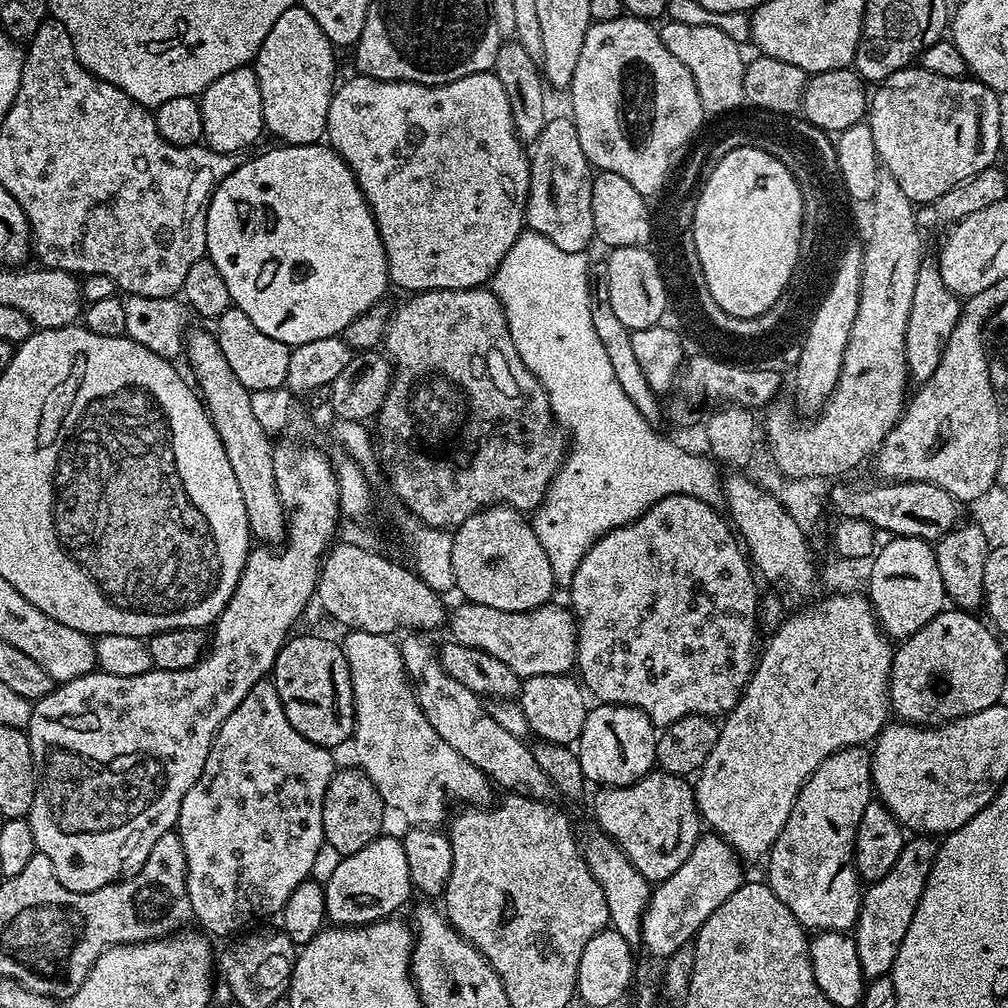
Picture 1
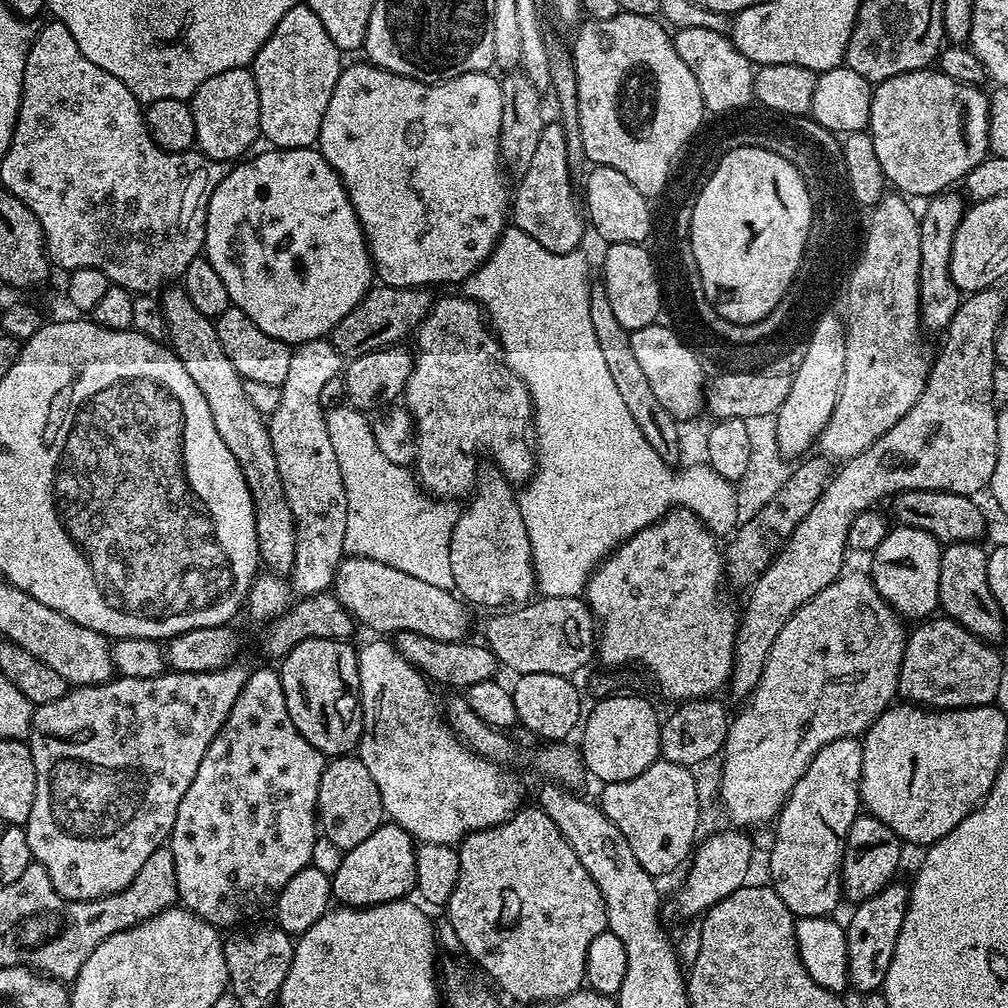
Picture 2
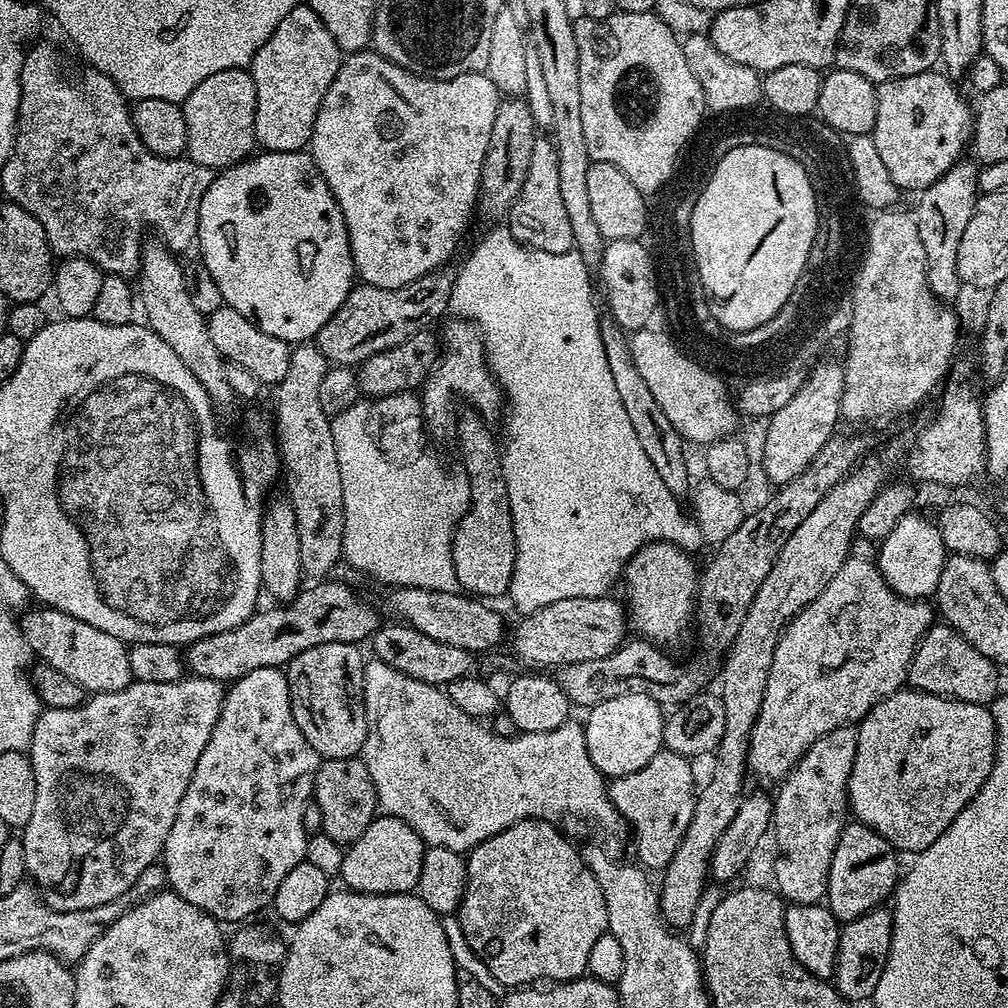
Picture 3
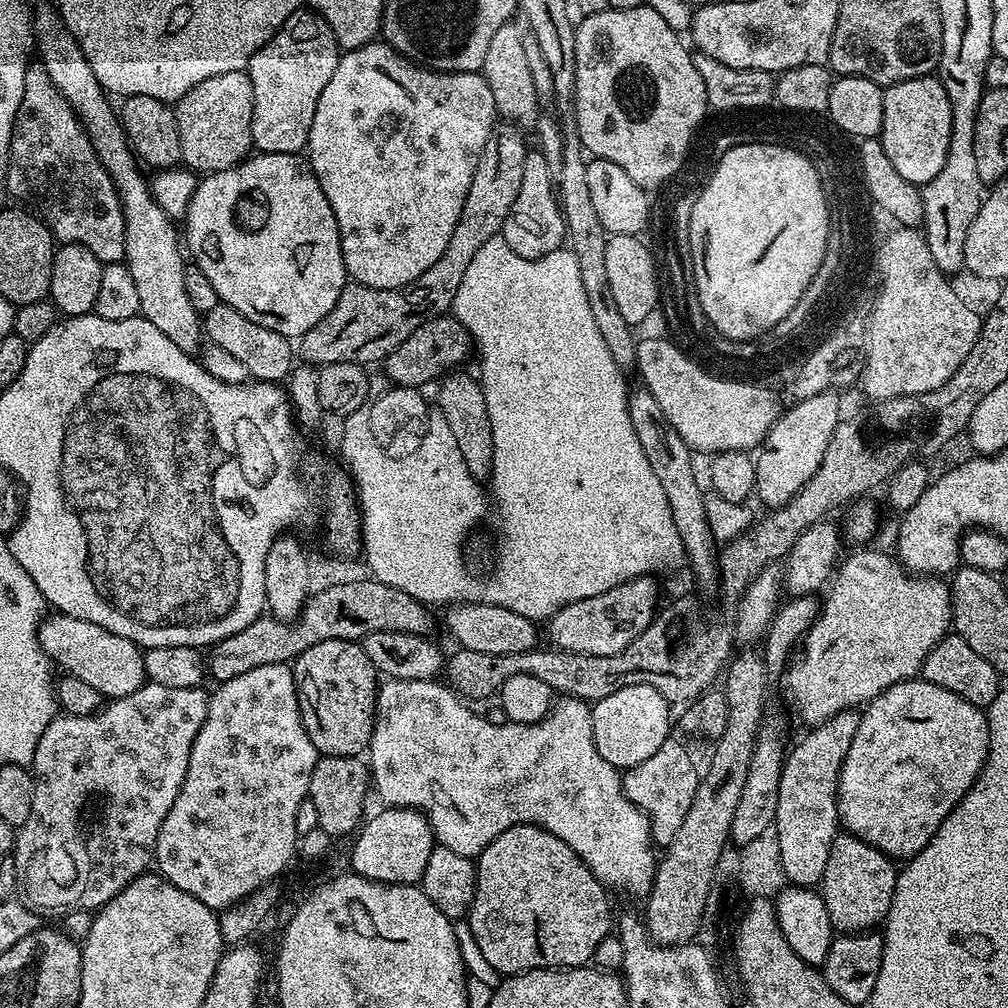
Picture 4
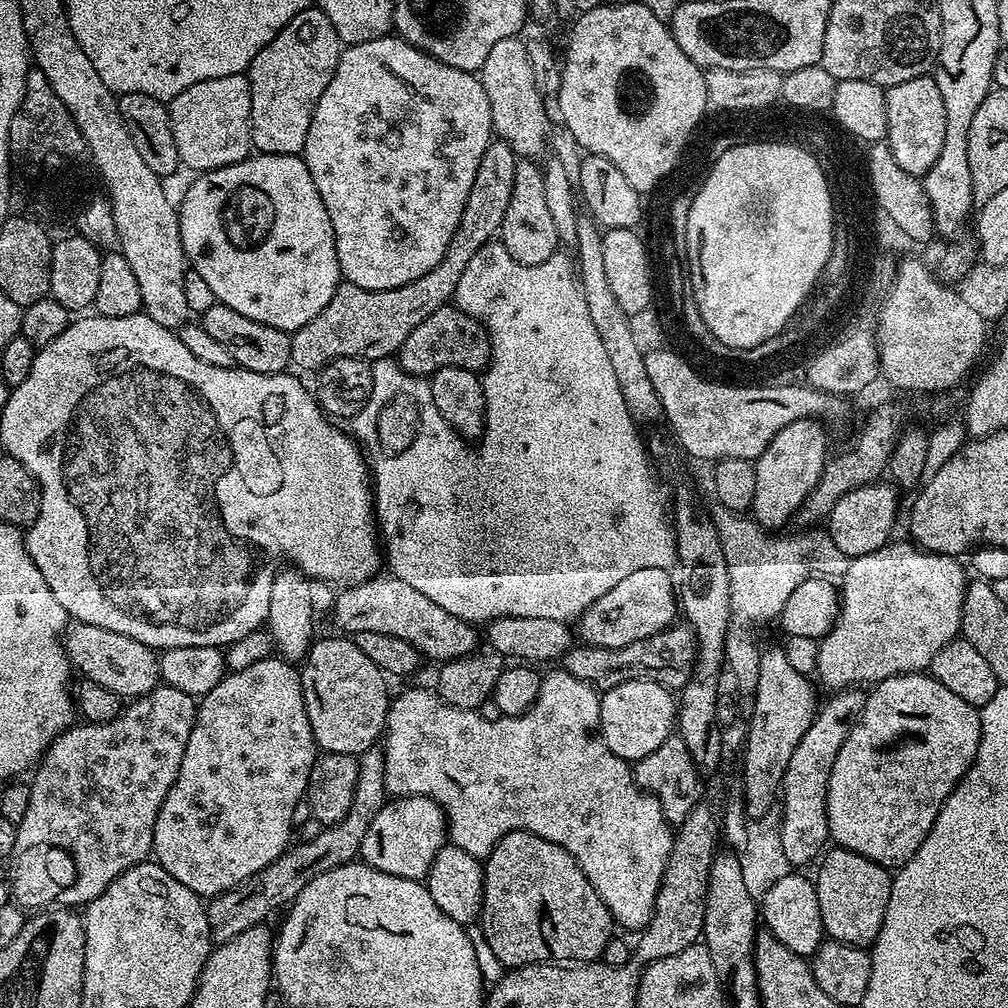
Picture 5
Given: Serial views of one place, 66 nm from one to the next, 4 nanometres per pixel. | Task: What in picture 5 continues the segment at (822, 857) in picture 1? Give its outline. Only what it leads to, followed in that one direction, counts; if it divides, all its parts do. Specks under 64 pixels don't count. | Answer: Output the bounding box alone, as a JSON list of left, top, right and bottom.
[778,686,866,866]

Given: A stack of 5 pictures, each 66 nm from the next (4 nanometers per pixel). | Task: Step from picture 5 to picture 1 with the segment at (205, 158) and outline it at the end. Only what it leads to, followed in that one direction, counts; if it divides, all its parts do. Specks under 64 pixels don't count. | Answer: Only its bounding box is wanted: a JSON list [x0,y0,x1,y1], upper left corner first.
[198,67,265,154]

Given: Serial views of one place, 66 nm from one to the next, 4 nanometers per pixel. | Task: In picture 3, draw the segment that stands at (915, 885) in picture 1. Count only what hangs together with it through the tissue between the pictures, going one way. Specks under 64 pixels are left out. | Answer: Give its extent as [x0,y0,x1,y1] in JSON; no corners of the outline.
[834,906,892,1001]

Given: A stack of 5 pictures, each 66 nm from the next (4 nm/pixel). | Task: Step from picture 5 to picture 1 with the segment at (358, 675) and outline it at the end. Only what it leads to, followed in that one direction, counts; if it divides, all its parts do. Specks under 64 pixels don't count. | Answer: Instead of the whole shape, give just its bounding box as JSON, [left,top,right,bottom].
[270,636,356,750]

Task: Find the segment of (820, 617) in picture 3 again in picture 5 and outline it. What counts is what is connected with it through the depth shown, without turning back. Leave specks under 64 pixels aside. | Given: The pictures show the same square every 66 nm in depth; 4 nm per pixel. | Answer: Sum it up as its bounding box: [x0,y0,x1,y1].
[816,542,966,690]

